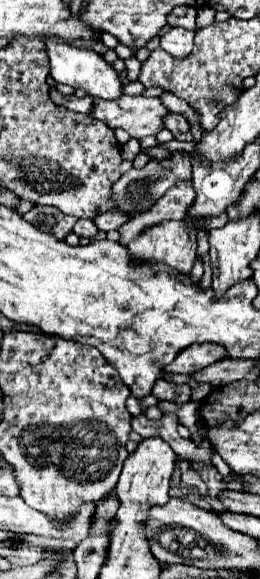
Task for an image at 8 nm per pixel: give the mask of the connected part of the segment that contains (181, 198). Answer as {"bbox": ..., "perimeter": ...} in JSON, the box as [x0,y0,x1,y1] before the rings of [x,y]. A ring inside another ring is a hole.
{"bbox":[118,182,196,244],"perimeter":[[[176,182],[160,202],[156,202],[148,212],[132,218],[128,224],[124,224],[118,232],[122,234],[120,244],[126,244],[128,240],[140,236],[144,228],[150,228],[162,220],[184,220],[188,208],[192,206],[196,194],[192,190],[192,182]]]}

